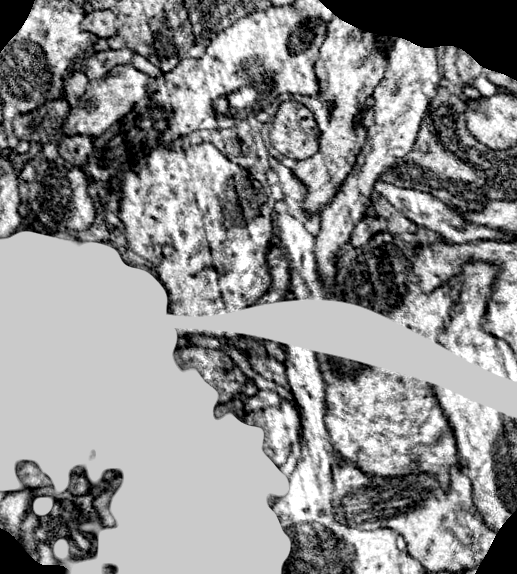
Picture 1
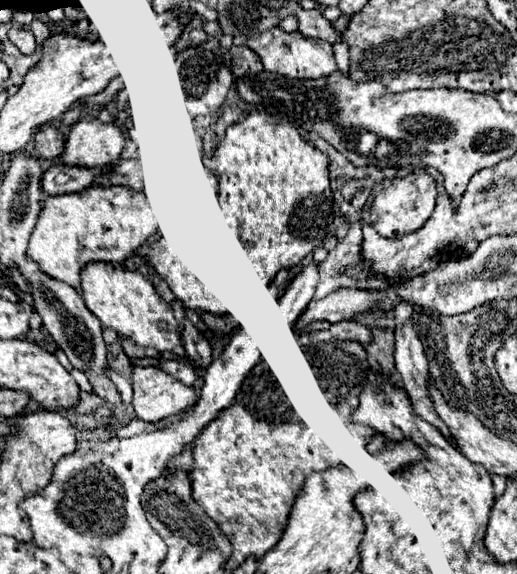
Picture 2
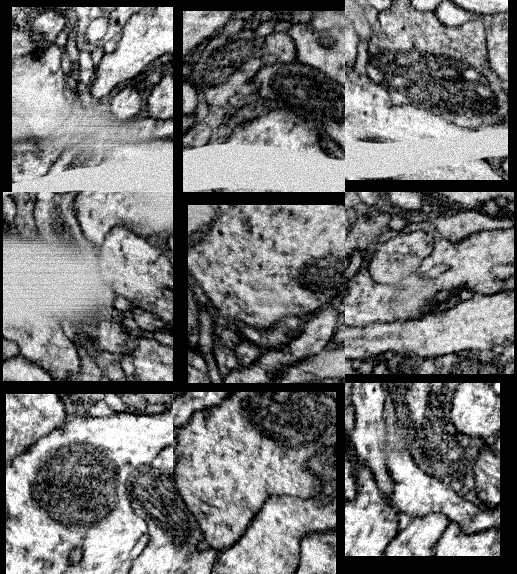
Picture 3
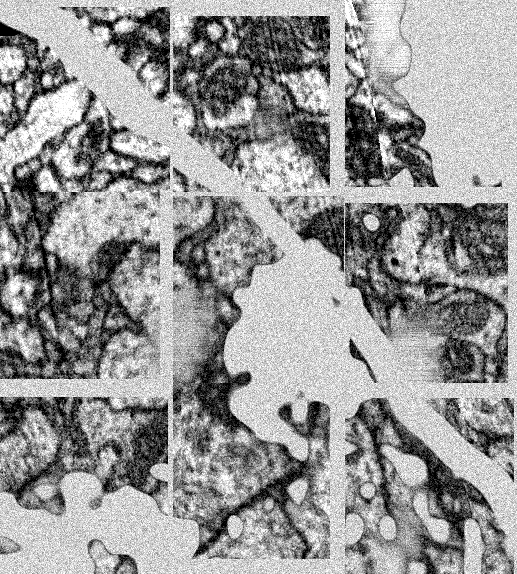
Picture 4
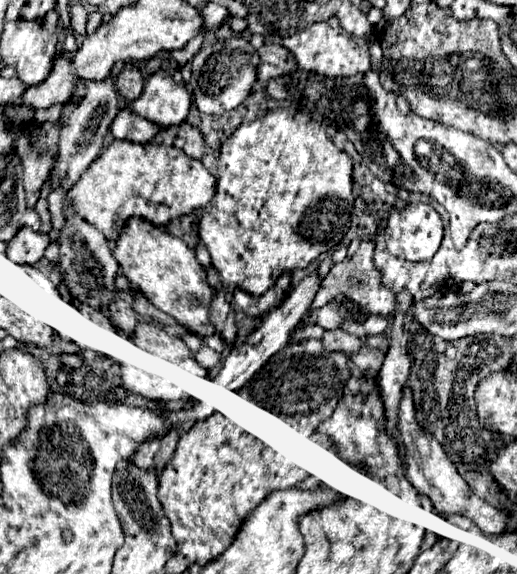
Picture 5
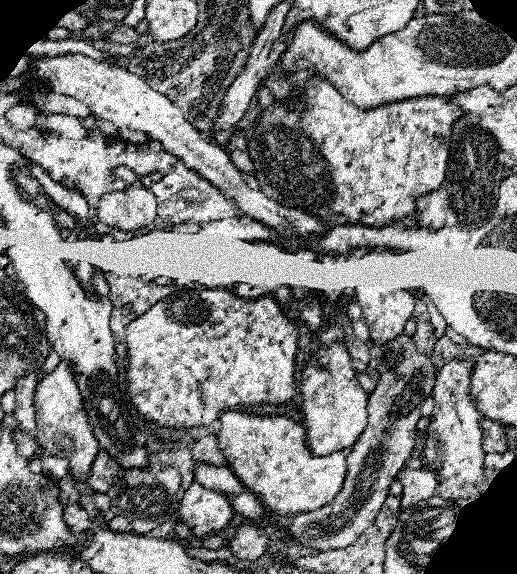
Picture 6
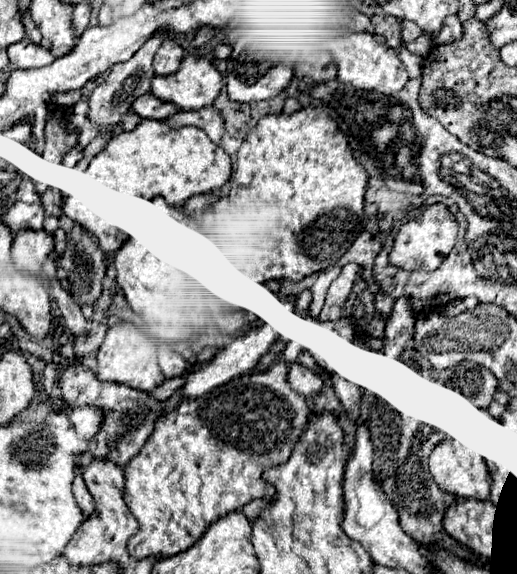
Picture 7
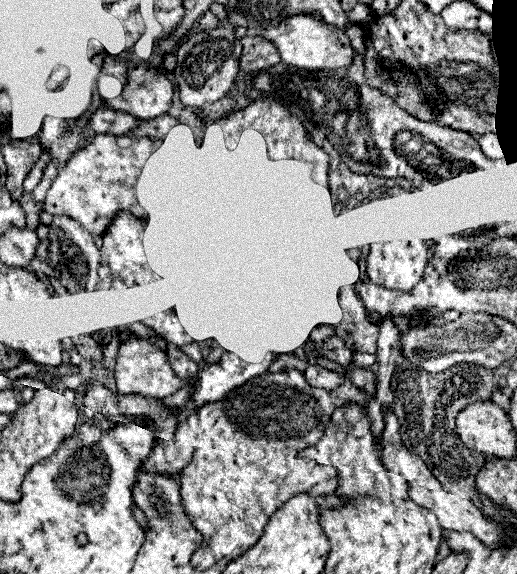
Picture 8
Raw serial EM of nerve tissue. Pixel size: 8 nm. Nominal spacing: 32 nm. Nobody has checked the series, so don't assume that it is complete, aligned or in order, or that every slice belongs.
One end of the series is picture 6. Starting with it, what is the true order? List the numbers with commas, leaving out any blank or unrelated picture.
6, 3, 1, 2, 5, 8, 7, 4

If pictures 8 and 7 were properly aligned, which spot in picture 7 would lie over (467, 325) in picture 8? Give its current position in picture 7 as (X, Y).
(480, 318)

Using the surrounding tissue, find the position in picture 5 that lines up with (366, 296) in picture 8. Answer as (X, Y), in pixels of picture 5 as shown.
(385, 264)

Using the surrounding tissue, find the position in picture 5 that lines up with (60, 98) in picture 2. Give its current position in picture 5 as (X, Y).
(145, 43)

